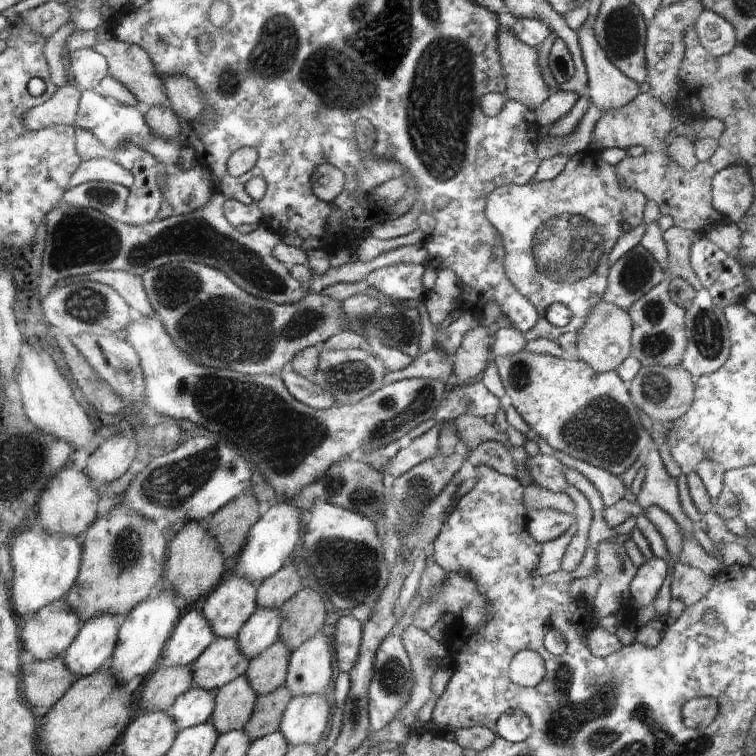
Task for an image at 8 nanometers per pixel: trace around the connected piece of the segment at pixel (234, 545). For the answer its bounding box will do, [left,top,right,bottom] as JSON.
[206,493,258,557]

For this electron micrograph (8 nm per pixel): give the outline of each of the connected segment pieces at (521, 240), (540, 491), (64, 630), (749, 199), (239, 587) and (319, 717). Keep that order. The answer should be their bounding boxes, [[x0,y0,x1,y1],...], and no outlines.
[[486,146,647,342],[523,483,573,514],[24,602,83,662],[711,166,755,222],[203,565,259,638],[279,696,328,748]]

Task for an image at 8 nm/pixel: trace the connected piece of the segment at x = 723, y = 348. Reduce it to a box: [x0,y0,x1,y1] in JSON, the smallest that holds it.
[681,287,731,380]

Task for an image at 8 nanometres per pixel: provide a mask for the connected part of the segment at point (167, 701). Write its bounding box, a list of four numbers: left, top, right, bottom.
[139,664,193,712]

